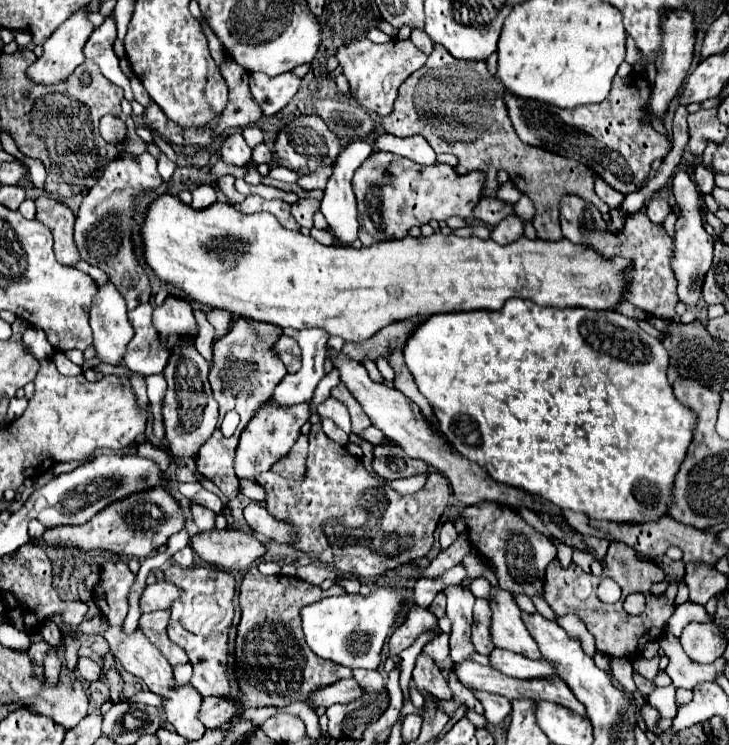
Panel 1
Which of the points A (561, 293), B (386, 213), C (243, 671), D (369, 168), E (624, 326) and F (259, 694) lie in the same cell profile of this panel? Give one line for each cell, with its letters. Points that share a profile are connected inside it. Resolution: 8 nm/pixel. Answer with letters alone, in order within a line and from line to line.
A
B D
C F
E

